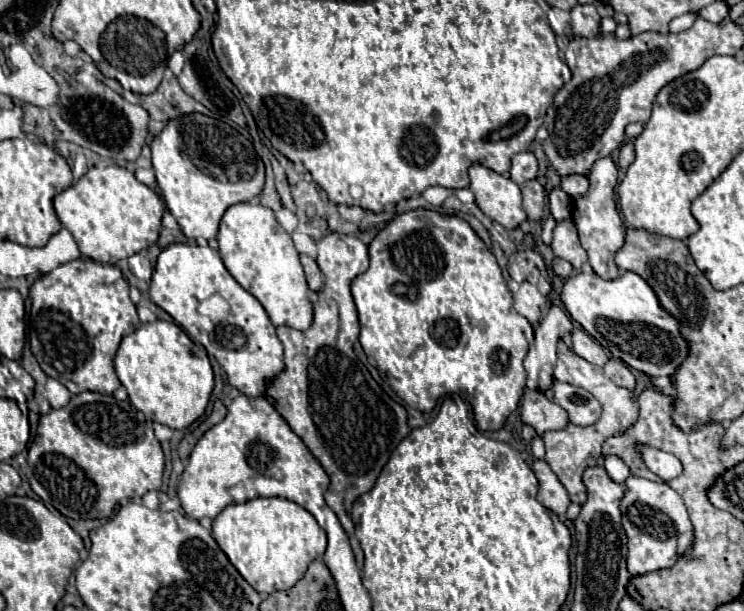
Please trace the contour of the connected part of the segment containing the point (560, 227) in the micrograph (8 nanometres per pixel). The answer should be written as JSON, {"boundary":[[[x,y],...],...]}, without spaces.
{"boundary":[[[571,219],[557,223],[551,249],[553,249],[555,257],[569,261],[569,263],[575,267],[577,273],[579,273],[581,267],[587,263],[587,253],[585,253],[585,249],[583,249],[581,243],[579,243],[577,227],[573,225]]]}

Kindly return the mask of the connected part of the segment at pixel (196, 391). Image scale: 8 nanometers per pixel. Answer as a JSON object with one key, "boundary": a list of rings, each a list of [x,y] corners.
{"boundary":[[[169,321],[143,323],[127,335],[117,349],[115,371],[135,409],[171,429],[185,429],[199,419],[213,391],[213,369],[207,351],[193,343],[179,325]]]}

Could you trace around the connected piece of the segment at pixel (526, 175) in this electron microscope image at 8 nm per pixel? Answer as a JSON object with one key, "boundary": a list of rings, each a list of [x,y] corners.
{"boundary":[[[525,151],[525,153],[517,153],[513,157],[513,165],[509,171],[509,177],[517,183],[523,185],[525,181],[531,181],[537,177],[537,159],[533,153]]]}

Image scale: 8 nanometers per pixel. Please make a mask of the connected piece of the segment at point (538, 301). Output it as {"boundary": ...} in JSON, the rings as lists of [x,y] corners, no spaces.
{"boundary":[[[521,283],[521,289],[513,295],[513,307],[519,315],[523,315],[531,325],[539,323],[547,309],[547,299],[537,291],[535,285],[531,283]]]}

